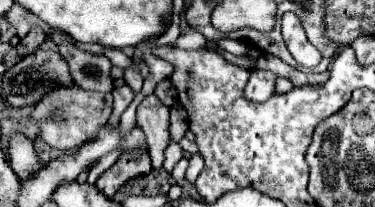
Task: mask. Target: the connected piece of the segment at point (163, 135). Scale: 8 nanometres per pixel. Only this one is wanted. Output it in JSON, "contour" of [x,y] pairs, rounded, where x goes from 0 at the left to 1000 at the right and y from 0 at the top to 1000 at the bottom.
{"contour":[[[400,454],[368,512],[368,551],[363,551],[368,609],[389,647],[389,696],[395,696],[400,763],[405,763],[405,812],[416,812],[416,821],[432,812],[437,725],[453,686],[448,541],[453,541],[453,522],[443,522],[421,473],[411,473],[411,454]]]}

